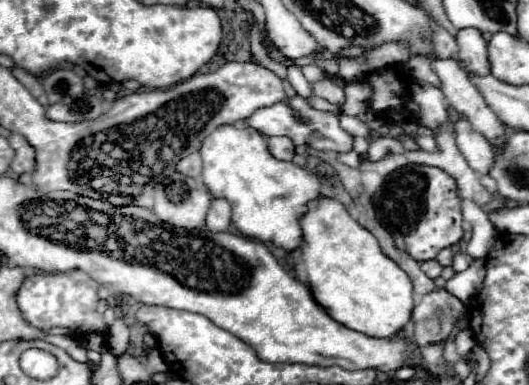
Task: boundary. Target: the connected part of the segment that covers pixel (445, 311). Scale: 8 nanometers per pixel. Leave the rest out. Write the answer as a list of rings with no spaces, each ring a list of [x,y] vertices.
[[[446,289],[424,295],[412,311],[412,319],[416,321],[414,339],[420,345],[444,341],[462,313],[464,303]]]

